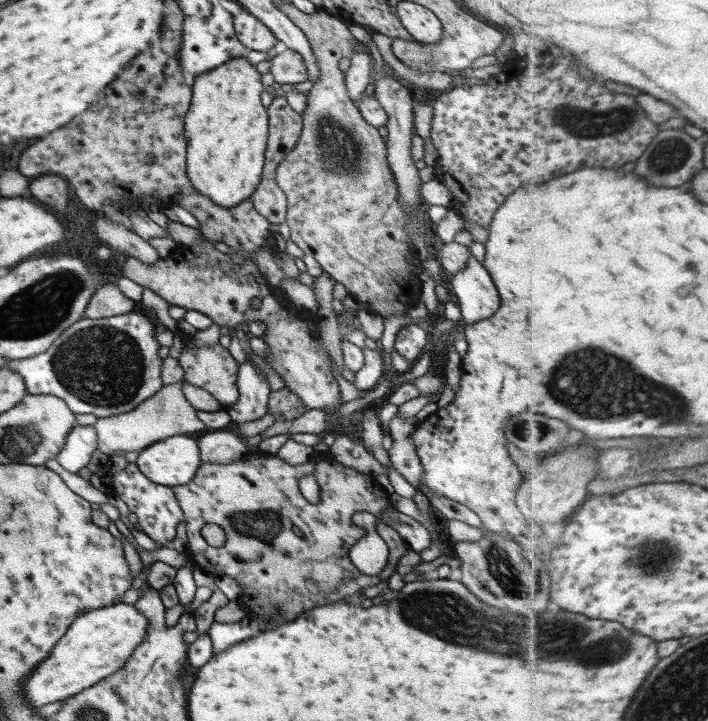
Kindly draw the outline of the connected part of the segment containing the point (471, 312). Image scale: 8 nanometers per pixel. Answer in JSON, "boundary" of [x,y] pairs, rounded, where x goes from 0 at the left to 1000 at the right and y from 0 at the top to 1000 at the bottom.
{"boundary":[[[664,352],[658,370],[640,380],[636,397],[647,413],[655,451],[692,441],[706,426],[705,405],[682,365]]]}

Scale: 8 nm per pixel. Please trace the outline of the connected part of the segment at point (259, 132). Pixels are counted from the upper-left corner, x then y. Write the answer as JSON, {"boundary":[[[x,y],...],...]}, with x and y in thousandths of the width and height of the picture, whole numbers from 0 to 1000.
{"boundary":[[[333,78],[328,85],[308,92],[304,97],[282,103],[273,119],[268,150],[261,164],[261,191],[264,196],[264,232],[268,255],[280,269],[288,269],[305,286],[328,288],[350,277],[367,255],[377,190],[380,189],[380,164],[377,150],[367,139],[367,130],[376,123],[370,119],[369,103],[345,78]]]}

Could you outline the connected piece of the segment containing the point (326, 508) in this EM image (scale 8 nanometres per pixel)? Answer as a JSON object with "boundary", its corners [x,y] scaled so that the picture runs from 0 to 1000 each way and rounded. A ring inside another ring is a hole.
{"boundary":[[[390,630],[379,631],[377,635],[342,635],[323,642],[285,642],[282,649],[277,653],[275,663],[270,669],[266,669],[263,673],[246,674],[242,680],[246,682],[249,695],[260,713],[266,743],[264,767],[268,770],[270,775],[282,785],[288,793],[294,793],[302,799],[325,799],[325,802],[331,802],[331,804],[339,810],[340,816],[340,822],[333,832],[345,840],[347,854],[355,857],[356,854],[362,854],[364,860],[376,860],[376,863],[370,863],[370,865],[376,865],[376,868],[384,865],[384,863],[390,865],[390,863],[398,863],[398,860],[415,860],[424,849],[429,849],[429,846],[435,846],[435,843],[444,843],[444,840],[455,840],[455,838],[469,835],[469,832],[483,832],[483,829],[489,829],[489,827],[494,825],[504,828],[506,822],[511,822],[521,813],[531,813],[531,810],[537,807],[547,806],[561,793],[559,785],[565,774],[579,763],[578,756],[566,746],[562,736],[556,735],[554,730],[548,730],[538,718],[541,709],[554,703],[551,688],[545,681],[534,671],[534,669],[531,669],[525,657],[511,656],[480,642],[463,644],[463,641],[432,641],[429,644],[412,645],[395,637]],[[434,657],[441,657],[441,660],[446,662],[446,667],[449,667],[449,673],[453,675],[453,695],[446,700],[438,699],[438,696],[427,688],[422,680],[421,666]],[[504,710],[520,710],[534,718],[530,728],[531,738],[534,738],[534,742],[545,752],[549,761],[547,785],[544,785],[532,798],[511,795],[511,792],[497,781],[493,773],[497,757],[500,757],[508,746],[513,746],[513,743],[517,742],[517,735],[497,723],[497,716]],[[291,727],[308,727],[308,730],[314,731],[316,741],[319,741],[319,753],[315,757],[311,757],[311,760],[295,757],[294,752],[282,742],[285,730],[291,730]]]}

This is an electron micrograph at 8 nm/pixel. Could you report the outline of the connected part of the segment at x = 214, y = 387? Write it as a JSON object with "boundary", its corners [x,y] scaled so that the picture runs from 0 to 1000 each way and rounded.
{"boundary":[[[264,466],[260,469],[260,483],[251,495],[251,505],[261,513],[260,526],[263,530],[292,541],[314,563],[322,570],[325,563],[333,560],[339,549],[336,544],[336,512],[338,503],[328,495],[321,483],[314,481],[311,476],[263,481],[271,469]]]}

